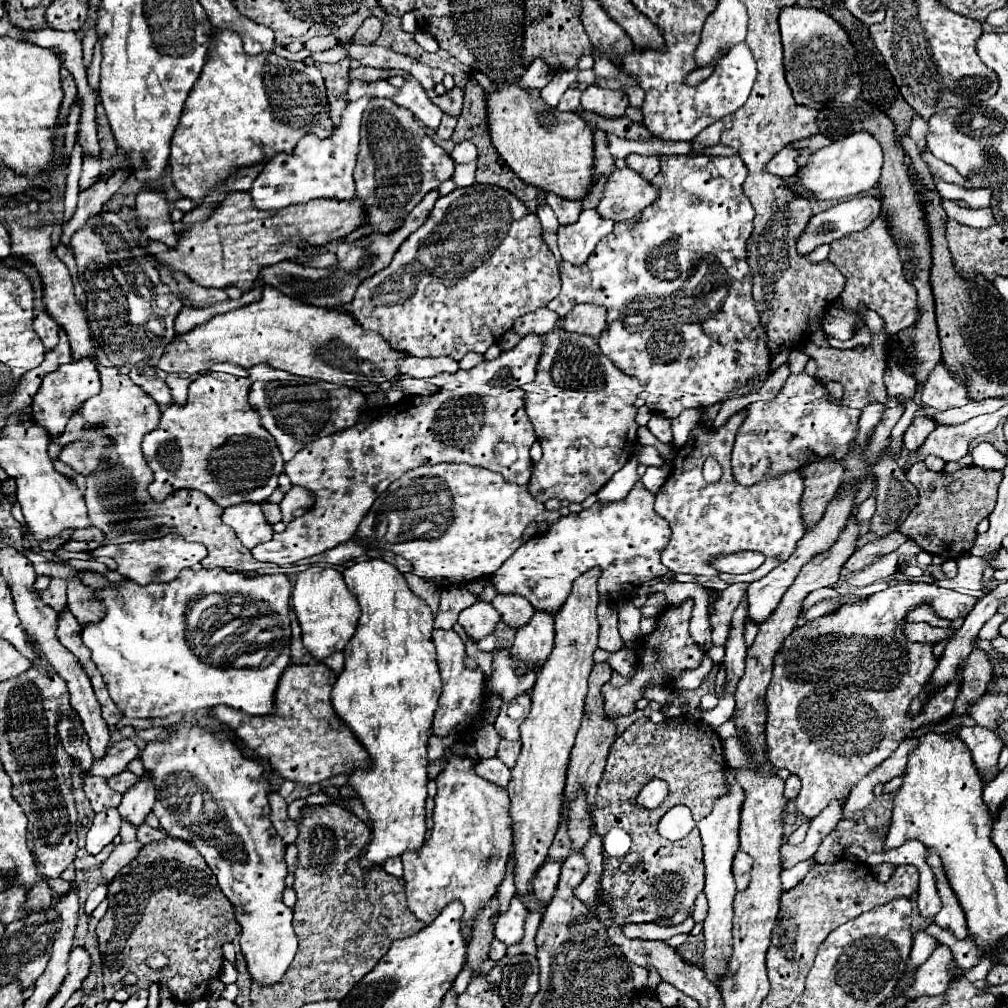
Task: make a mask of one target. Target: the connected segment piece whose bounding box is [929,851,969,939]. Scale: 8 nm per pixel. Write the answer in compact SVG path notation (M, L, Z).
M929 851L929 865L937 875L937 889L939 889L939 897L943 901L943 909L933 917L933 921L945 929L949 929L957 939L965 939L967 933L967 923L965 923L965 913L955 897L955 893L951 891L951 887L947 885L943 867L939 865L939 859L935 857L935 853Z

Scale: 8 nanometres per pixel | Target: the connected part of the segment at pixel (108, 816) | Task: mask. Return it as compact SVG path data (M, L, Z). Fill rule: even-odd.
M105 809L101 813L95 813L87 831L85 849L93 855L99 853L107 843L115 839L115 835L119 833L119 827L121 827L121 817L117 809Z

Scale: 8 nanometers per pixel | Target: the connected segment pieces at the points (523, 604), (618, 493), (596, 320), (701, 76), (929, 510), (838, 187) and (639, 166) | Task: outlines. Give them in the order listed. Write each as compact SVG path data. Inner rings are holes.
M497 593L497 597L493 599L493 605L499 611L501 619L509 623L513 629L517 629L519 625L525 625L533 613L531 603L517 593Z
M631 459L619 473L615 473L615 477L611 477L611 481L607 481L607 485L603 485L603 489L599 489L597 493L597 501L599 503L611 503L611 501L621 501L627 497L627 493L631 491L631 487L639 481L637 475L637 461Z
M575 305L565 315L565 331L589 335L593 339L599 339L603 329L607 327L607 313L603 307L597 305Z
M699 67L699 69L691 71L691 73L685 77L685 83L687 83L687 85L697 85L697 83L705 81L711 73L713 73L713 67Z
M919 461L911 465L905 475L919 491L919 505L901 523L899 531L907 535L909 539L913 539L923 551L931 555L939 555L943 559L957 559L961 555L967 555L971 547L975 545L979 521L983 517L989 517L991 511L995 509L997 487L999 487L999 481L1003 479L1003 473L993 471L993 469L981 469L977 465L969 465L949 475L945 471L939 471L939 473L929 471L925 463ZM953 479L963 481L963 489L959 493L949 493L945 489Z
M851 133L831 143L829 147L815 151L807 167L803 167L797 173L797 177L801 179L801 185L805 185L819 199L841 201L875 187L879 181L881 165L883 165L883 151L879 141L871 133Z
M629 155L627 157L627 167L635 169L637 173L643 173L643 177L647 177L647 179L653 179L659 173L659 163L661 163L659 155L651 155L651 157Z

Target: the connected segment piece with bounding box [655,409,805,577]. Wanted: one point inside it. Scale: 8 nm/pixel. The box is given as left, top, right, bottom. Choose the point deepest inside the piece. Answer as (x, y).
(707, 519)

